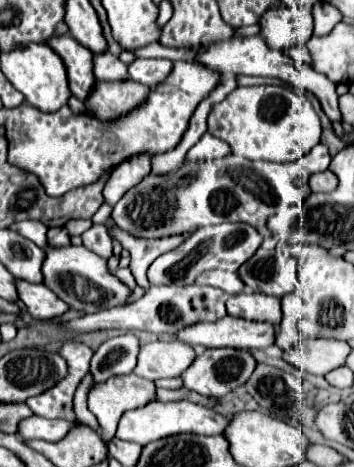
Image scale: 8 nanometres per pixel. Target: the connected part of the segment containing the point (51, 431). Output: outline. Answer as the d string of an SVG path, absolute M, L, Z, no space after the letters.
M28 417L24 421L20 421L18 425L18 435L22 439L44 439L44 441L58 441L64 439L64 435L68 435L68 431L72 431L72 427L82 425L82 421L74 419L72 423L64 423L64 419L44 419L44 417Z

